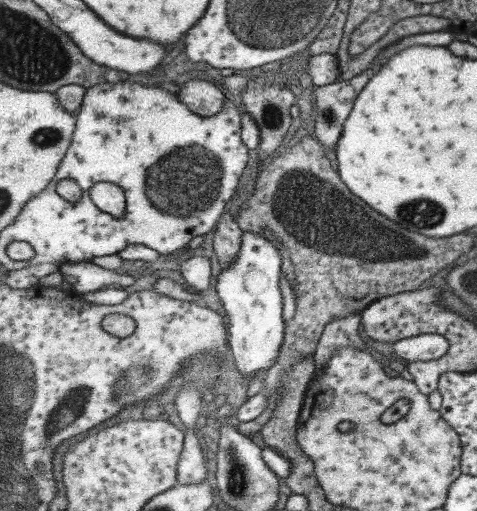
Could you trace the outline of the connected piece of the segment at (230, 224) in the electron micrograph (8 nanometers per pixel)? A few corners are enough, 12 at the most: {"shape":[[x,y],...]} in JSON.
{"shape":[[220,218],[212,246],[220,268],[236,262],[244,237],[238,219]]}

